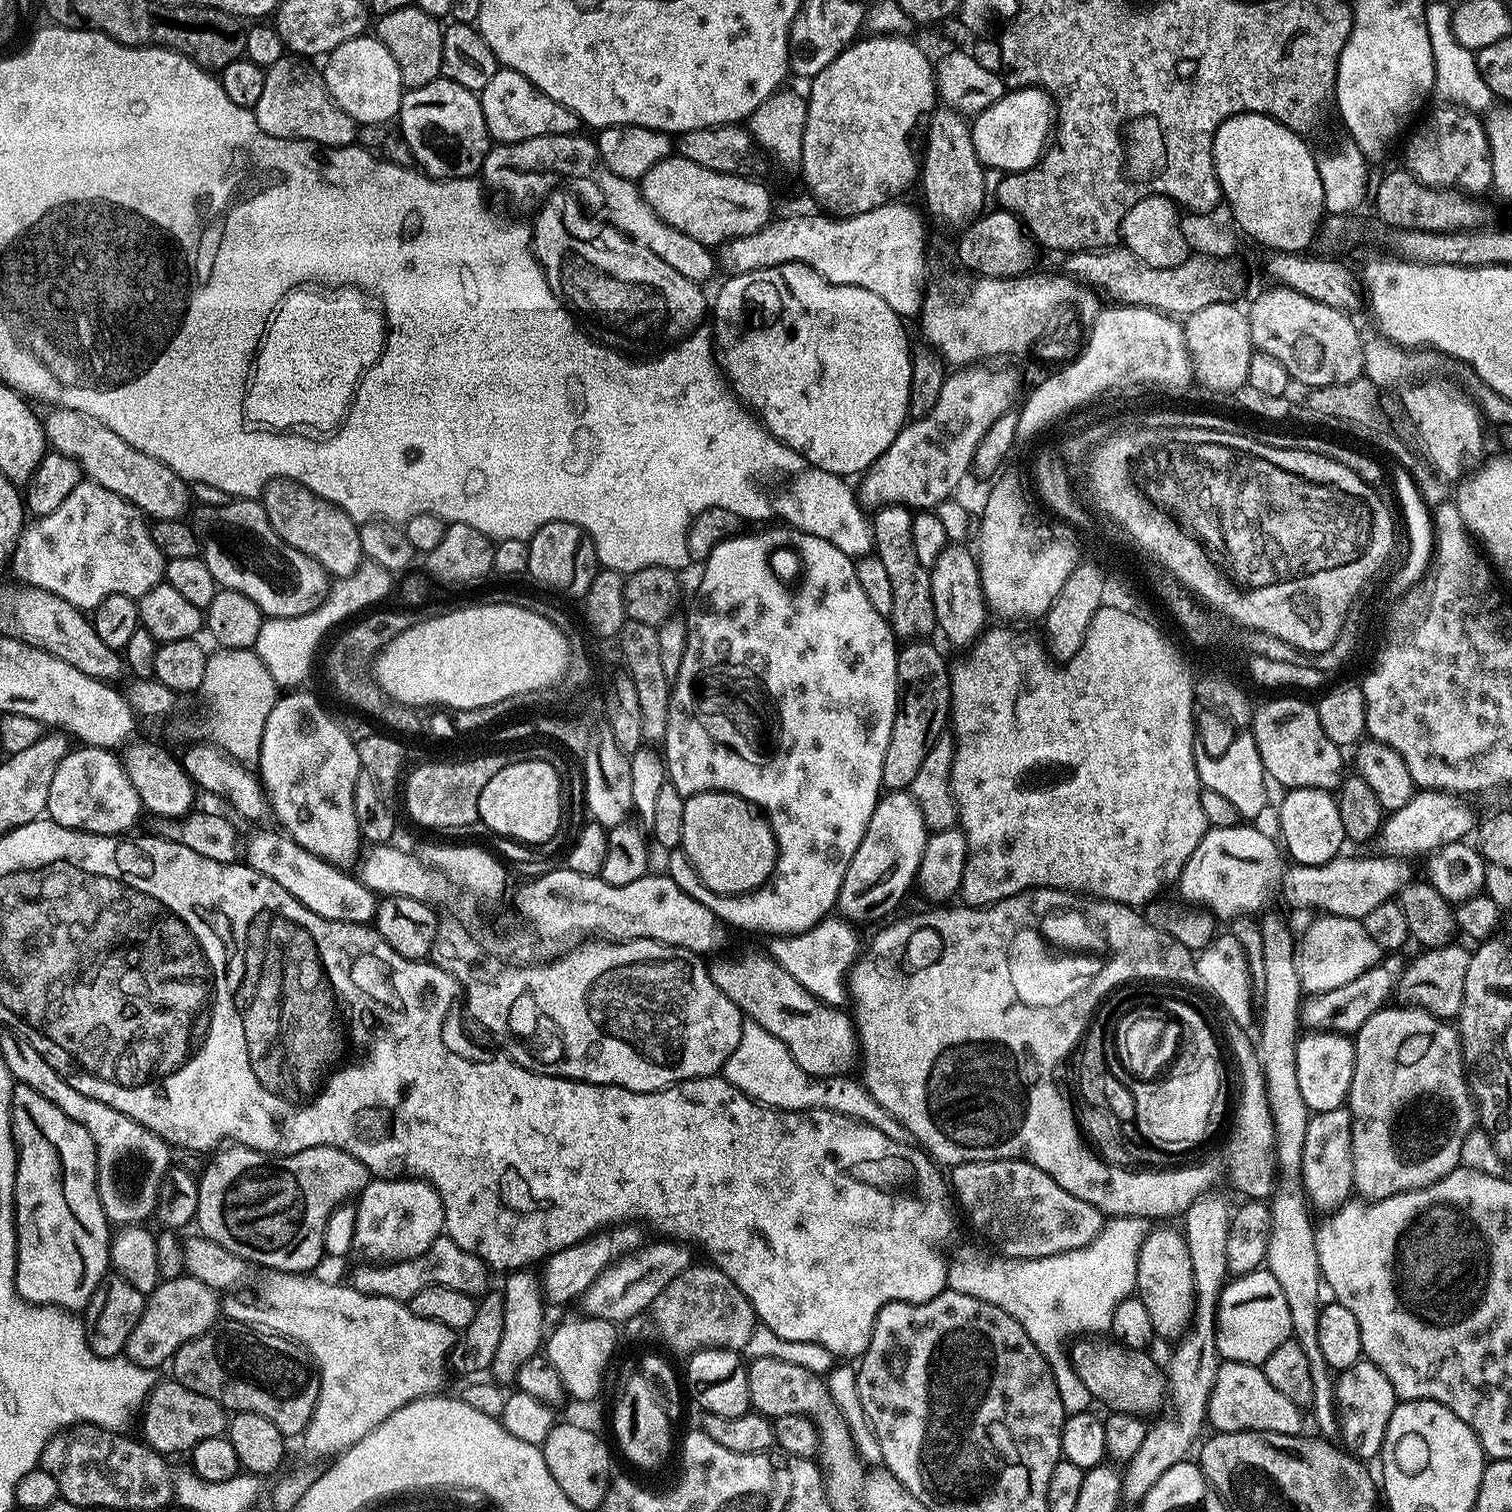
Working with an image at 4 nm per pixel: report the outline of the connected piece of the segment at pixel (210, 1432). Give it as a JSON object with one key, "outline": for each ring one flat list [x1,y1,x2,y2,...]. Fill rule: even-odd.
{"outline":[[161,1379,142,1405,144,1417,140,1420,140,1428,144,1431,143,1443,161,1454,168,1452,191,1453,198,1442,206,1438,224,1436,229,1417,226,1409,214,1398,206,1398,206,1394,194,1394,194,1390,186,1390,176,1380]]}

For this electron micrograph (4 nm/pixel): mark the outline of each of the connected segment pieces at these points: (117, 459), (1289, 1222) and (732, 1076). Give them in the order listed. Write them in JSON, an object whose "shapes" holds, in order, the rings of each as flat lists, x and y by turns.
{"shapes":[[[56,406,43,414,42,425,47,443,55,451,61,452,66,458,80,465,81,473,93,484,130,501,144,513,145,517,153,521,179,520,185,515,184,507,188,504,189,488,186,481,178,474,174,474,170,466,122,442,122,438,118,438,114,430,102,426,102,422,78,410]],[[1282,1192,1270,1204,1272,1234,1268,1239,1266,1268,1267,1271,1274,1274,1274,1278,1278,1278,1278,1286,1282,1286,1282,1294,1286,1294,1286,1306,1290,1306,1292,1336,1298,1342,1298,1346,1302,1346,1306,1359,1310,1361,1310,1378,1314,1382,1314,1398,1310,1416,1312,1415,1316,1419,1316,1424,1320,1427,1319,1435,1324,1438,1332,1438,1332,1435,1336,1436,1338,1432,1338,1409,1334,1372,1328,1367,1326,1358,1322,1358,1322,1346,1318,1346,1322,1277,1318,1262,1318,1250,1316,1249,1316,1231,1314,1222,1312,1224,1308,1218,1308,1210,1303,1202,1292,1192]],[[748,1022,742,1030,740,1045,736,1052,726,1058,722,1069,724,1079,734,1087,747,1094,757,1104,766,1108,778,1108,781,1112,809,1112,811,1108,830,1108,859,1120,861,1124,869,1124,872,1128,882,1130,886,1138,894,1138,894,1142,908,1144,910,1137,906,1126,886,1110,886,1106,878,1106,878,1102,868,1093,867,1088,859,1079,843,1077,821,1078,806,1074,798,1062,786,1050,770,1030,762,1030,762,1026]]]}

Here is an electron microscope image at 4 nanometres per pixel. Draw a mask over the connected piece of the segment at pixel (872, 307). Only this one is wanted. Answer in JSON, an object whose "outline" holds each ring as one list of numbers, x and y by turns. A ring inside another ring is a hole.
{"outline":[[783,264,754,270,746,274,728,276,716,296,716,305,710,308,710,327,714,337,714,355,724,380,741,405,747,406,768,432,779,440,785,448,794,450,803,458,805,465,833,472,835,476,852,478,852,475,863,474,876,463,876,460,892,445,894,438,904,429,909,419,908,403,910,402,910,370,912,369,913,349,908,349,908,332,904,329,905,321,878,294,862,290,862,286,829,284,810,266,805,264]]}

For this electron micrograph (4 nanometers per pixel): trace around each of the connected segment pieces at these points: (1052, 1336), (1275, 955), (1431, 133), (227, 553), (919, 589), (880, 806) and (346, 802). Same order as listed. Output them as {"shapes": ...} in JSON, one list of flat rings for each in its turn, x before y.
{"shapes":[[[1113,1216,1085,1248,1033,1260,1010,1260,999,1254,987,1256,980,1248,960,1248,946,1264,948,1288,990,1302,1019,1322,1046,1358,1058,1386,1058,1398,1062,1398,1065,1413,1073,1416,1089,1411,1094,1401,1086,1382,1072,1368,1064,1339,1104,1334,1111,1329,1117,1303,1136,1291,1138,1254,1149,1231,1149,1217]],[[1268,916,1265,920,1259,921,1260,933,1262,934,1262,962,1266,966,1266,1002,1264,1003,1264,1010,1259,1017,1260,1020,1260,1064,1258,1064,1259,1071,1264,1073,1264,1084,1268,1088,1267,1102,1271,1107,1272,1121,1276,1124,1276,1156,1278,1164,1281,1169,1292,1168,1292,1170,1299,1169,1300,1159,1302,1158,1302,1142,1306,1142,1306,1126,1308,1125,1308,1117,1310,1115,1306,1102,1302,1102,1302,1090,1298,1090,1298,1070,1296,1069,1296,1041,1298,1039,1298,1031,1296,1027,1301,1027,1302,1024,1302,989,1300,987,1300,979,1298,978,1298,970,1296,969,1296,945,1297,941,1292,940,1292,932,1288,929,1288,924,1280,916]],[[1445,103,1440,107,1444,108,1434,109,1407,133,1408,141,1407,136,1403,141,1403,167,1419,184,1428,188,1459,190,1464,194,1489,191,1492,188,1492,159,1484,120,1463,106]],[[236,498,224,502,220,509,209,518,198,532,202,545,202,558,206,562,206,570,214,574,220,588,229,588,235,592,246,594,254,606,258,606,265,617,290,618,300,616,314,610,326,598,330,587,330,577,318,562,314,562,306,554,294,550,274,530,268,521,263,503,252,498]],[[885,504,884,507,875,509,870,520,874,554,882,562,894,593,894,610,890,617,892,631,897,637,905,636,903,639,908,642,931,637,928,635,937,631,932,578,929,569,918,562,918,554,914,551,913,515,913,509,903,504]],[[885,791,876,803,862,842,858,842,858,850,854,850,854,858,850,858,846,878,842,878,842,890,836,899,839,911,854,922,880,920,890,915,917,879,929,835,922,810,911,791]],[[304,690,281,695,266,718,258,776,287,835,310,854,341,862,355,857,362,845,354,818,354,786,362,771,357,743,347,736,341,721,320,705,318,697,300,691]]]}

